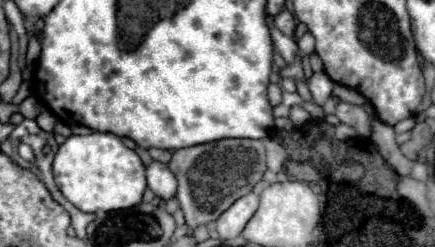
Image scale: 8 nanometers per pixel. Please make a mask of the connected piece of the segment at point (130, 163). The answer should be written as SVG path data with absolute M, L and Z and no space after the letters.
M93 132L89 136L69 136L57 150L53 162L57 188L83 212L125 210L139 204L147 188L145 166L135 150L127 148L117 136Z

